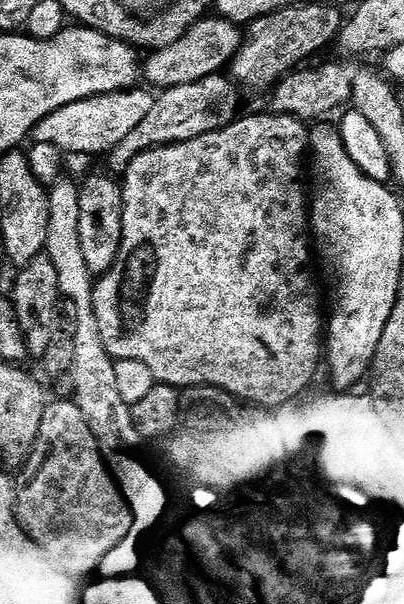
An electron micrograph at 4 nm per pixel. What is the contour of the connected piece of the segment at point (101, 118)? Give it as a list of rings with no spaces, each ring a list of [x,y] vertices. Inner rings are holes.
[[[110,91],[71,101],[53,110],[33,129],[34,139],[53,141],[68,153],[91,152],[98,144],[105,143],[110,136],[121,137],[133,126],[137,126],[137,122],[141,122],[149,96],[139,91]]]

